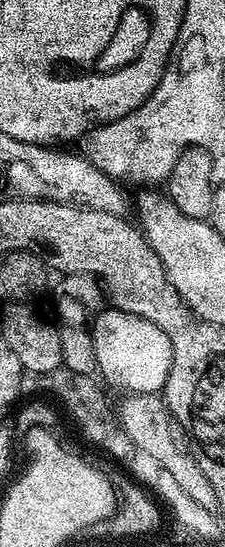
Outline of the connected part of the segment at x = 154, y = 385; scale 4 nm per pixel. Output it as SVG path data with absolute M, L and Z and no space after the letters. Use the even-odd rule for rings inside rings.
M114 306L104 307L89 328L97 354L97 372L123 394L162 393L167 385L173 350L169 338L145 318L123 312Z

